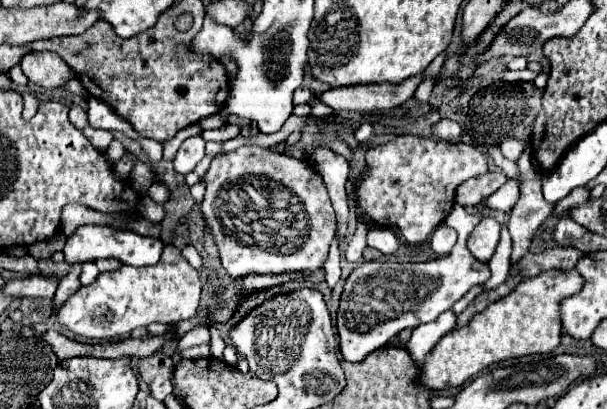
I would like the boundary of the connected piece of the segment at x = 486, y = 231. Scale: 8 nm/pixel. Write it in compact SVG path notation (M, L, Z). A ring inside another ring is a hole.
M486 217L474 227L472 235L468 237L468 249L482 263L488 263L492 253L496 251L496 245L500 241L500 229L502 225L498 221Z

